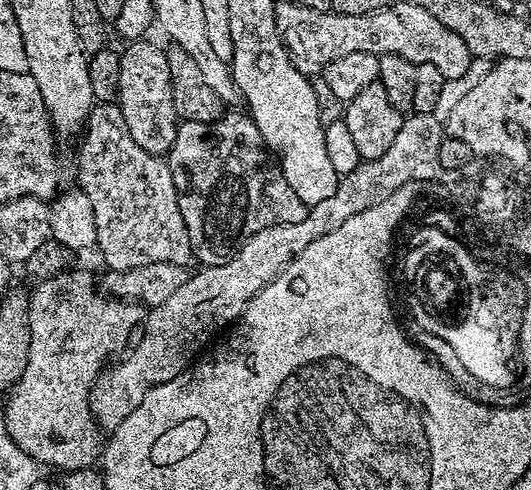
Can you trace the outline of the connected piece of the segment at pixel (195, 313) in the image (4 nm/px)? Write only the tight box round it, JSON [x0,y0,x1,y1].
[90,113,444,432]

